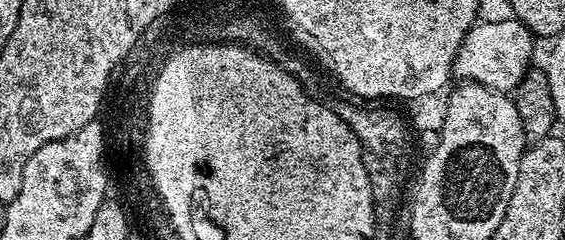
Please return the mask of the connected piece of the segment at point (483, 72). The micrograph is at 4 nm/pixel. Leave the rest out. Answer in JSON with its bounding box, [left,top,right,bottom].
[453,16,537,95]

